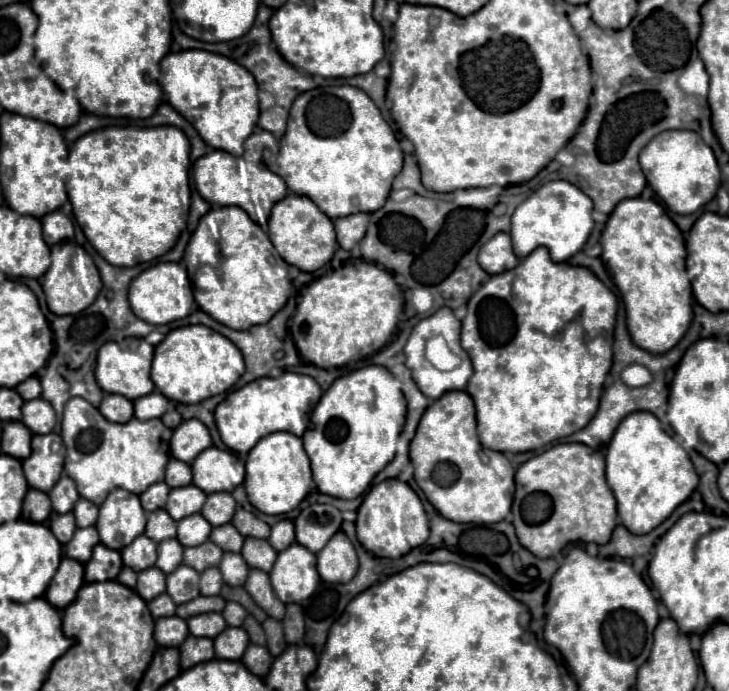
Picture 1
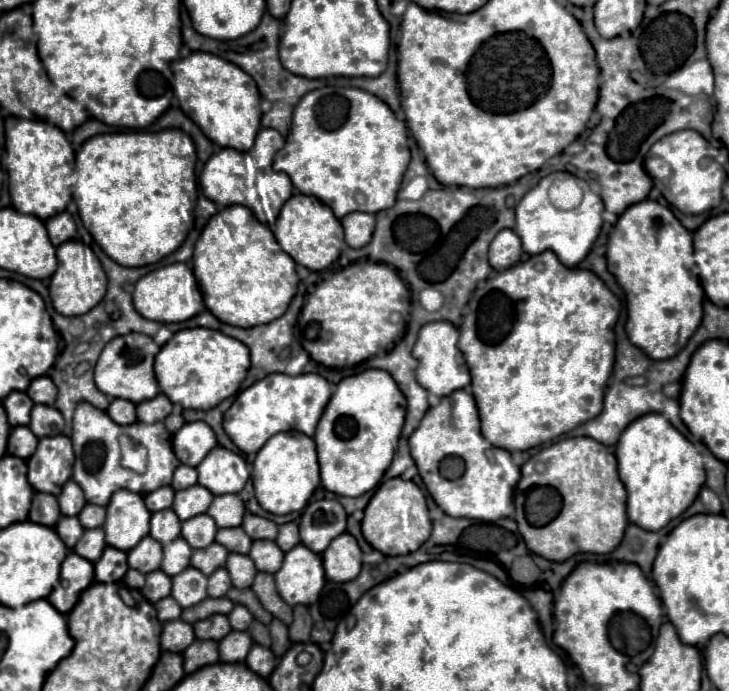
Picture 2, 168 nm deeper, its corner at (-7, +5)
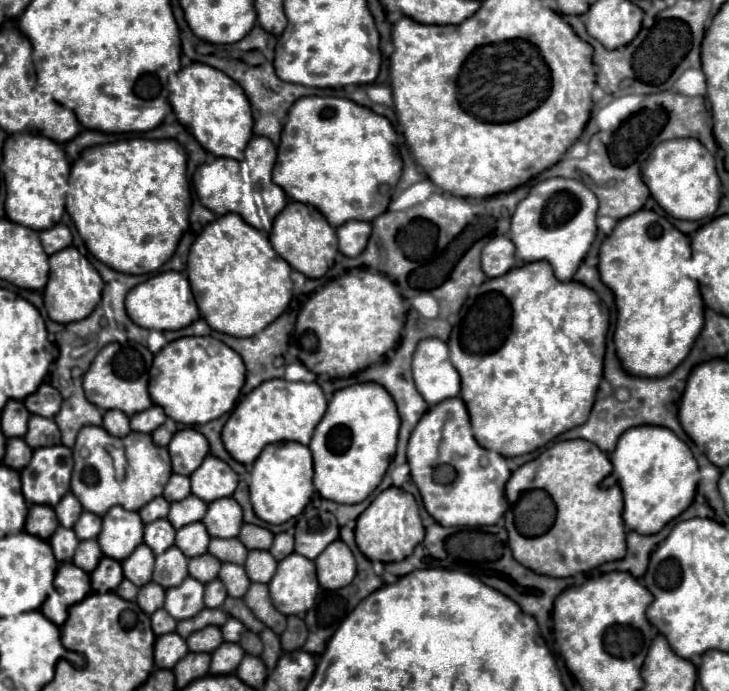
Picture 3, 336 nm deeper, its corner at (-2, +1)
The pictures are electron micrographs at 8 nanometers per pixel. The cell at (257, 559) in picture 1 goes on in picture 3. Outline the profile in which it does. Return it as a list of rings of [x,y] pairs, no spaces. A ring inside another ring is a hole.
[[[249,551],[247,555],[247,561],[245,561],[245,571],[247,571],[247,577],[251,581],[259,581],[259,583],[269,583],[271,577],[275,575],[275,569],[277,569],[277,561],[275,557],[271,557],[269,551]]]

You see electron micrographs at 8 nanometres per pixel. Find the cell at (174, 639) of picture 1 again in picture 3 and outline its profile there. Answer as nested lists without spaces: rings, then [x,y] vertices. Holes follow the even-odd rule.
[[[179,633],[159,635],[155,641],[155,667],[173,669],[179,659],[189,653],[185,639]]]

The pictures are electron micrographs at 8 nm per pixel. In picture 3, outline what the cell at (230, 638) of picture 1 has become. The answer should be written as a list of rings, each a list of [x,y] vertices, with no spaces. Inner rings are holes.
[[[227,641],[221,643],[219,649],[213,651],[209,673],[213,673],[213,675],[215,673],[235,673],[243,655],[245,655],[245,651],[241,649],[239,643],[227,643]]]

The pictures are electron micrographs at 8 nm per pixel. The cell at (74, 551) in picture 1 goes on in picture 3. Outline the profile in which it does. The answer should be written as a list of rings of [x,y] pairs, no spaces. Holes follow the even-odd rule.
[[[87,539],[87,541],[79,543],[79,549],[75,551],[73,563],[79,565],[83,571],[91,573],[91,569],[95,569],[95,565],[99,563],[99,559],[101,559],[99,543],[95,539]]]

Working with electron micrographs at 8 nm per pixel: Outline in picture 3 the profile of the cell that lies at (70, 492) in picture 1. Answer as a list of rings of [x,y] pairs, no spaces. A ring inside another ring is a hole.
[[[69,491],[69,493],[63,495],[63,499],[59,501],[59,505],[55,505],[55,513],[57,513],[61,525],[73,527],[73,523],[79,519],[79,513],[83,513],[83,507],[77,501],[77,497]]]

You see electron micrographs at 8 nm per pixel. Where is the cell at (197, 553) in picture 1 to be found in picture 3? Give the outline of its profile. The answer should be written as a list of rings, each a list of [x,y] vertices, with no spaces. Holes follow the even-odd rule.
[[[211,553],[189,559],[189,575],[201,583],[213,581],[219,575],[219,569],[221,569],[221,561]]]

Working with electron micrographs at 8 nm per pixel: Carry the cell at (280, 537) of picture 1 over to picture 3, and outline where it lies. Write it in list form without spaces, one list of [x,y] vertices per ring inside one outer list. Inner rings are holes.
[[[279,533],[275,535],[275,541],[273,541],[273,547],[269,549],[271,555],[281,561],[283,557],[287,557],[291,551],[293,551],[293,537],[289,533]]]

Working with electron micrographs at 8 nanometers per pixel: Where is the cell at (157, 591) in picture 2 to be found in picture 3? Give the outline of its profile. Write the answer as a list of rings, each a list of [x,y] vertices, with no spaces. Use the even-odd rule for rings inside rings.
[[[149,581],[147,585],[143,585],[139,589],[139,595],[137,595],[137,603],[139,607],[151,615],[155,613],[155,609],[161,609],[163,607],[163,601],[165,601],[165,589],[153,581]]]

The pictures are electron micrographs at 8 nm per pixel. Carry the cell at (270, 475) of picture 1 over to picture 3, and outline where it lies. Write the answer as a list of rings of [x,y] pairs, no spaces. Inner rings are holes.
[[[297,441],[267,445],[253,463],[249,491],[251,491],[253,511],[265,523],[281,525],[281,523],[289,521],[291,517],[301,515],[315,491],[315,487],[313,487],[313,457],[311,457],[309,447],[305,447]]]

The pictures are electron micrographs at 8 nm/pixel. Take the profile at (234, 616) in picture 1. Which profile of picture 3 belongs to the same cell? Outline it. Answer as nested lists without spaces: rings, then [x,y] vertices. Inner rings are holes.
[[[231,617],[223,627],[221,627],[221,633],[223,633],[223,639],[225,641],[239,641],[239,637],[241,637],[241,633],[245,631],[245,627],[243,627],[243,623],[239,621],[239,619],[235,619],[235,617]]]

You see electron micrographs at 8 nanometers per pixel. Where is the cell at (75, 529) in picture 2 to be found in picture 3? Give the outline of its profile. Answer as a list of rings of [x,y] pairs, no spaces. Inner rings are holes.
[[[61,527],[51,535],[49,539],[51,547],[53,547],[53,553],[55,553],[55,559],[57,561],[71,561],[77,545],[79,545],[79,539],[75,537],[73,529],[67,529],[67,527]]]

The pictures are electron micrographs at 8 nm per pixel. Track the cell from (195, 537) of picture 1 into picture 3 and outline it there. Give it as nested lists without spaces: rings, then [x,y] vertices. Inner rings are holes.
[[[197,521],[197,523],[189,523],[181,529],[177,529],[177,537],[175,537],[175,545],[179,549],[183,549],[183,553],[187,557],[197,557],[207,553],[207,545],[209,545],[211,537],[207,533],[207,527]]]

